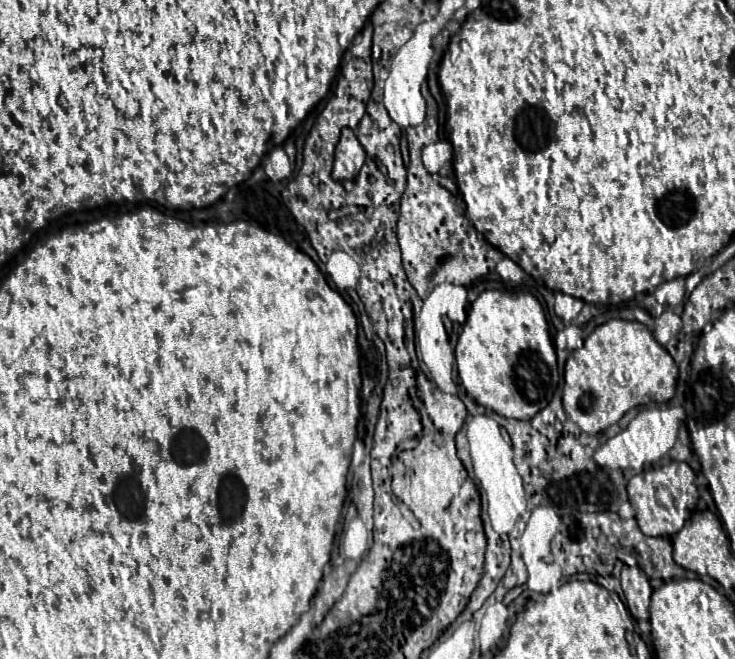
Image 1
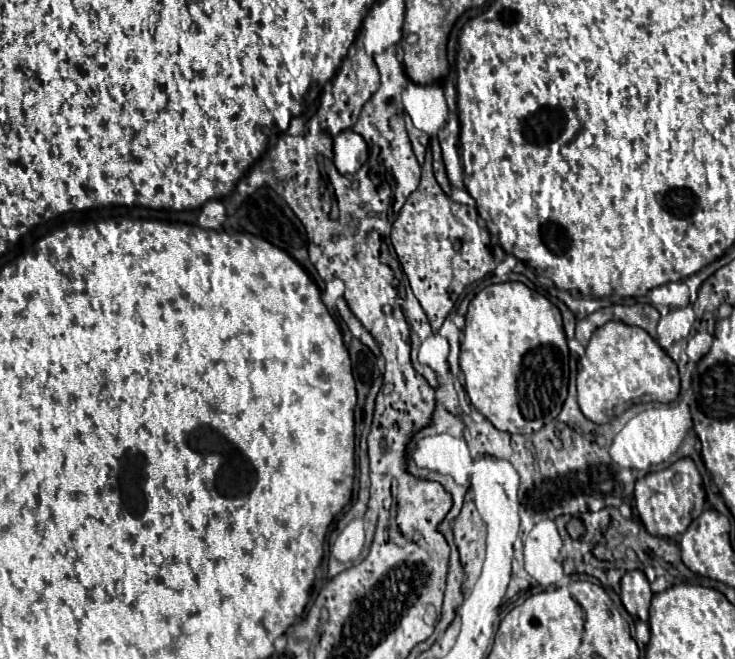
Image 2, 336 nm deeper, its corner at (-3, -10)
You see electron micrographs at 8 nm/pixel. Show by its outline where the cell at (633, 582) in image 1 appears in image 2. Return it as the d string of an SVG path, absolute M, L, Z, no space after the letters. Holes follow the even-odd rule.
M628 571L622 577L622 605L624 609L638 621L648 621L648 609L650 609L650 583L642 571Z

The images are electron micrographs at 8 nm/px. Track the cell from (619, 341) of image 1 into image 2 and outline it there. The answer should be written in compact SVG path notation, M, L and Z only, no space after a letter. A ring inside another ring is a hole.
M610 321L594 331L576 383L582 413L598 425L610 423L636 403L672 403L680 391L678 367L666 351L644 329L620 321Z

